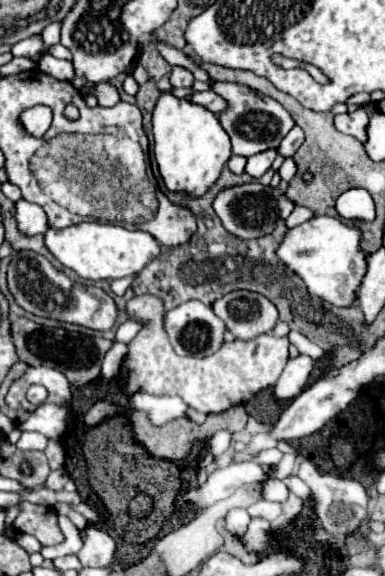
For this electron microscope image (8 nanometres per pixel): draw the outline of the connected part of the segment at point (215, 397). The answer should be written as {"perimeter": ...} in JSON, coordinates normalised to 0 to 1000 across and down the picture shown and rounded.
{"perimeter":[[[353,514],[332,524],[327,538],[353,556],[384,556],[379,566],[358,576],[358,583],[338,594],[338,608],[322,622],[322,639],[332,642],[317,670],[332,684],[379,681],[400,688],[442,688],[462,684],[488,705],[551,719],[582,715],[608,701],[634,701],[681,674],[712,670],[722,653],[732,649],[753,615],[748,583],[717,587],[706,580],[675,580],[655,590],[608,590],[582,594],[566,611],[535,622],[504,618],[462,618],[421,569],[421,521],[400,514]]]}

